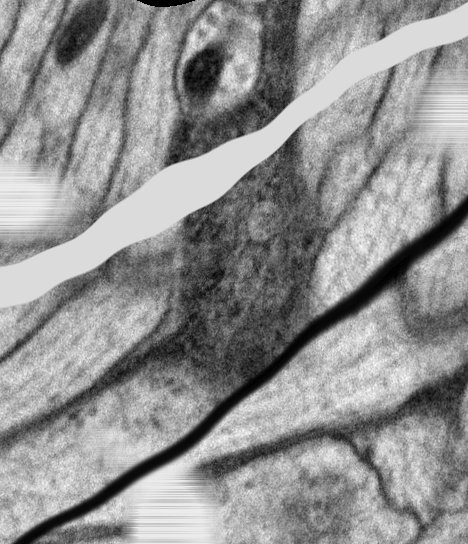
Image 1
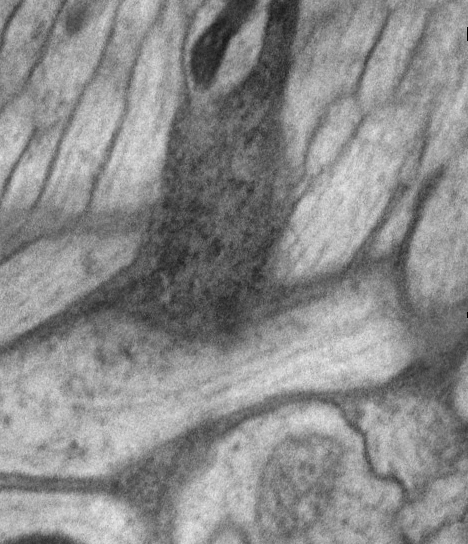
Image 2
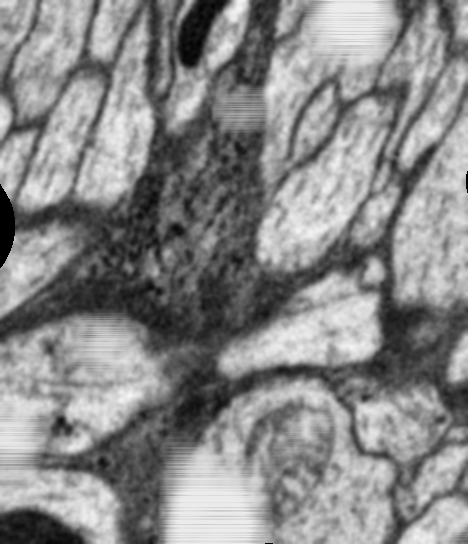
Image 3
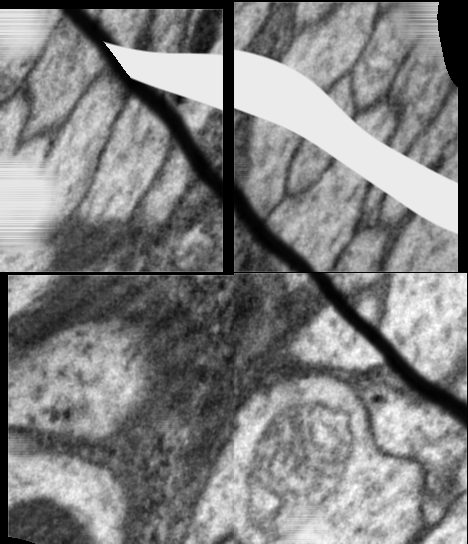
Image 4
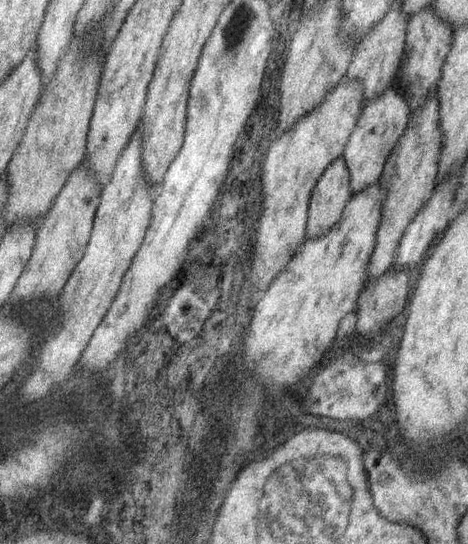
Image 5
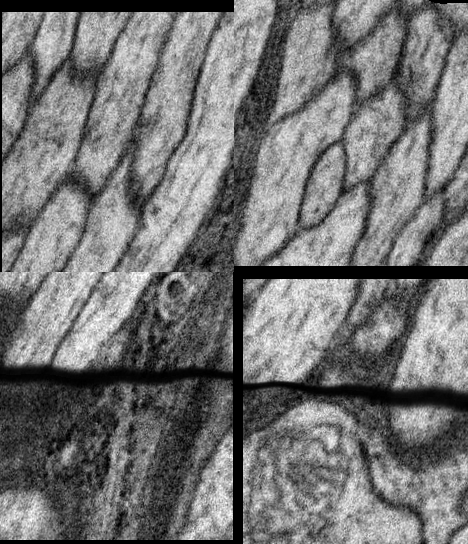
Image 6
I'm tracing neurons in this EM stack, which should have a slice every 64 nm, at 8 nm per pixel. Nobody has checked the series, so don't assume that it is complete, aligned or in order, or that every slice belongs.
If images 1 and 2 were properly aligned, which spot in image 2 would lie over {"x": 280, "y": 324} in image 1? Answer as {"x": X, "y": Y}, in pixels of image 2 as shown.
{"x": 258, "y": 261}

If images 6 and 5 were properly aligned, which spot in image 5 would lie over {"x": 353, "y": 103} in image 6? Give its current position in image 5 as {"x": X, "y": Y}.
{"x": 352, "y": 123}

